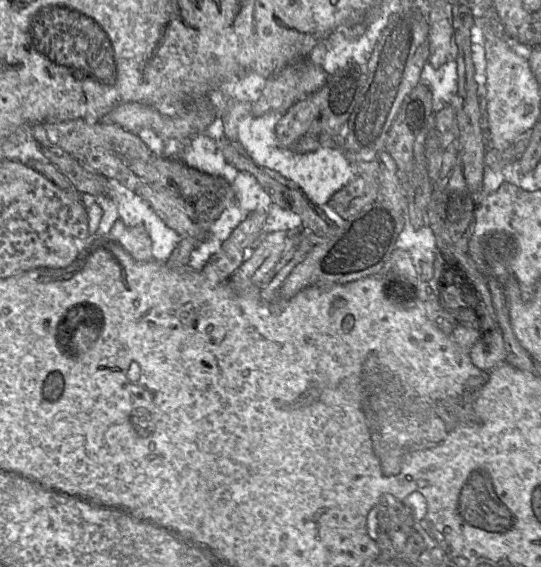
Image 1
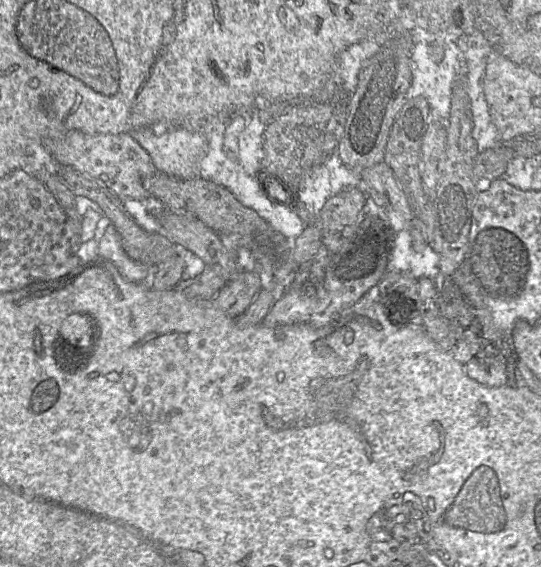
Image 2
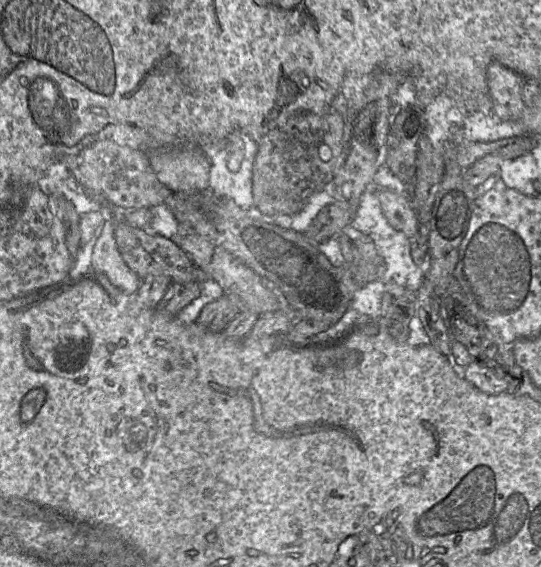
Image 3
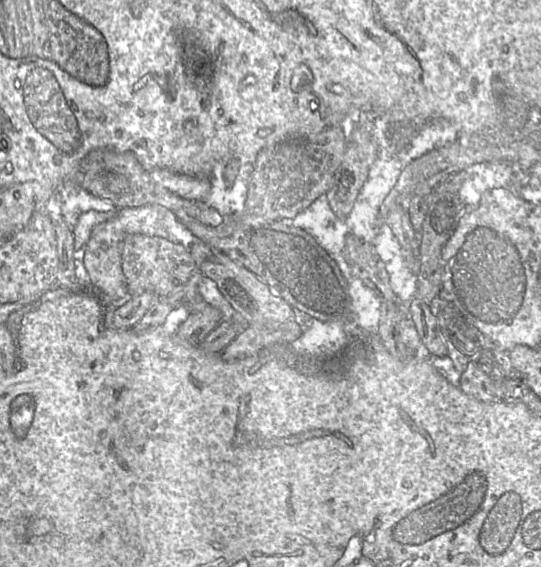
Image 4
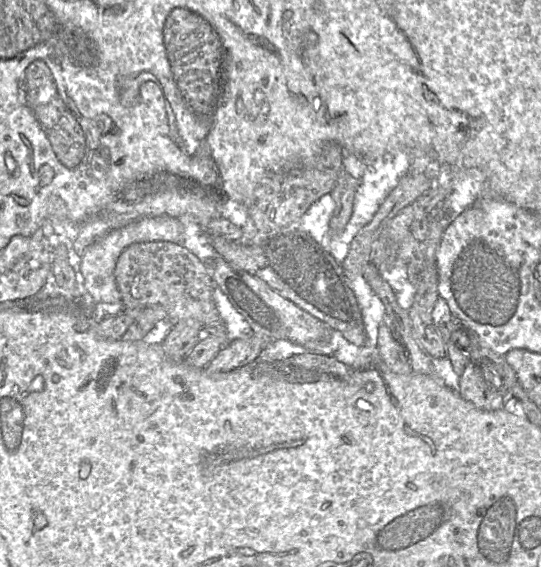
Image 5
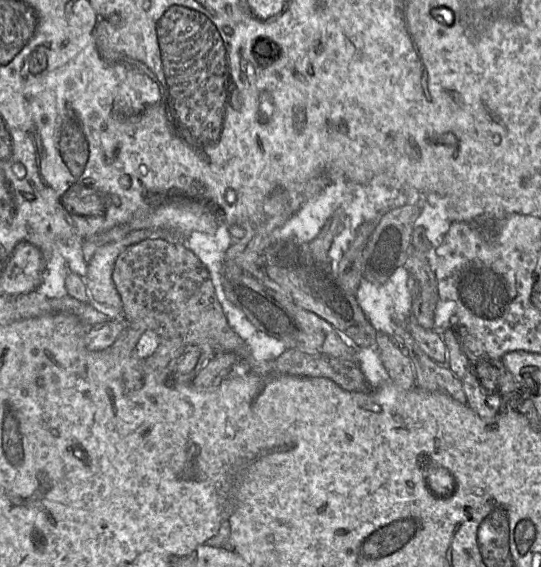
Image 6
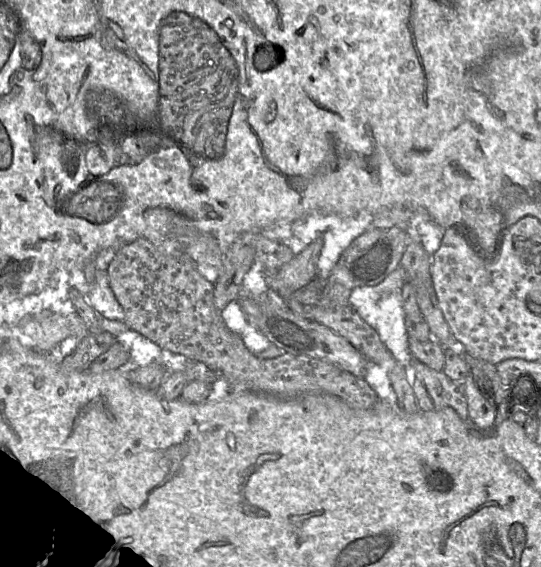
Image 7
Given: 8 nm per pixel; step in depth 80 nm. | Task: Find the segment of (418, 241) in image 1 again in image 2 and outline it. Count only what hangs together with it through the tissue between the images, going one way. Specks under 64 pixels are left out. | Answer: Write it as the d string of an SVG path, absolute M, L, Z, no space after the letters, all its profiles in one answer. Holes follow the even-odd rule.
M401 230L395 234L386 272L433 280L440 273L438 260L438 255L430 244L423 251L416 252L412 247L410 230Z

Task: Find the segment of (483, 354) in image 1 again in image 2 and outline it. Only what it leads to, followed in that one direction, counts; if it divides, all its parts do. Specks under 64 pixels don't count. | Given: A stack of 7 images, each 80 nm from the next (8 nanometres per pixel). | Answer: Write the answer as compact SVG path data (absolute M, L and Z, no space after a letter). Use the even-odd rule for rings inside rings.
M503 355L473 356L465 364L466 374L473 380L488 387L501 387L507 384Z

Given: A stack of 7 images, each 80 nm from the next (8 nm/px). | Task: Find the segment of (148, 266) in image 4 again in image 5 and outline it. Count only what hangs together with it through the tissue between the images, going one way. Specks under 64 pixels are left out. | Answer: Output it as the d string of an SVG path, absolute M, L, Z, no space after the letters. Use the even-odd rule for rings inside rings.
M168 241L132 244L117 261L115 279L124 308L133 310L158 305L164 308L166 319L173 325L194 319L201 323L204 334L223 326L213 300L213 279L209 269L183 245Z

